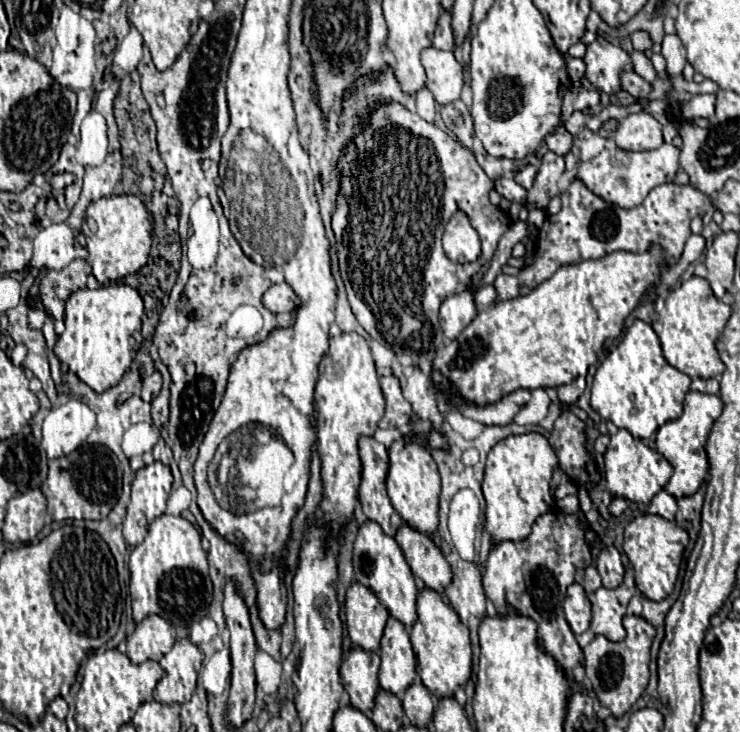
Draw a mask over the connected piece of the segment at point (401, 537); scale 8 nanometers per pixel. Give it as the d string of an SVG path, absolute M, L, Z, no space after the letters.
M402 522L402 526L396 532L396 542L400 544L414 576L418 576L424 582L424 586L442 592L444 586L450 584L450 564L428 534Z

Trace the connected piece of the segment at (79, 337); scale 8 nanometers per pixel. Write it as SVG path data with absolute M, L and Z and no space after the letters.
M128 284L76 290L66 302L66 330L58 338L54 352L60 362L64 362L92 390L104 392L122 378L134 360L142 342L140 326L144 315L140 294Z

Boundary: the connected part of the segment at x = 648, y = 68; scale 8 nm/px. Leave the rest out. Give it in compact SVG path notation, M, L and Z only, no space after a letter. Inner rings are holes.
M634 50L634 52L630 54L630 58L632 58L632 64L634 64L636 74L640 74L644 80L654 80L654 78L656 78L656 70L654 70L652 62L646 58L644 52ZM650 76L652 76L652 78L650 78Z

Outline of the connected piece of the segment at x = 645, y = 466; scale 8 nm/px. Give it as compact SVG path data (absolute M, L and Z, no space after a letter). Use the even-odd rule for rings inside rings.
M618 430L618 434L610 436L610 444L604 454L606 488L612 494L628 498L632 502L650 504L654 494L662 490L662 484L658 482L658 474L662 474L660 470L664 466L660 464L660 460L662 460L662 456L656 450L652 450L646 444L642 444L640 440L636 440L628 430Z

